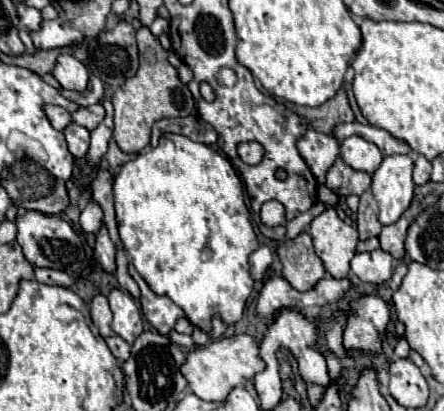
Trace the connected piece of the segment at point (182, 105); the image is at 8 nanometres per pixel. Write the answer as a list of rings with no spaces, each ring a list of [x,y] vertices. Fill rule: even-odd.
[[[140,27],[138,31],[138,49],[140,67],[136,75],[126,79],[126,83],[112,95],[114,141],[124,153],[140,153],[150,143],[150,129],[156,121],[164,117],[186,117],[194,109],[194,99],[188,85],[180,81],[178,71],[168,63],[168,51],[146,27]]]

